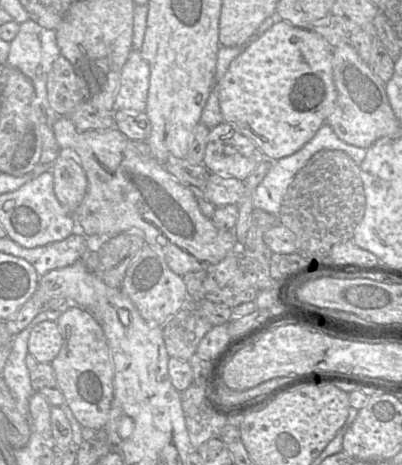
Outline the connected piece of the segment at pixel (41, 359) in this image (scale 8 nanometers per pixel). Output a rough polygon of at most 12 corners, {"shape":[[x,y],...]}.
{"shape":[[45,320],[31,331],[28,352],[51,363],[62,347],[57,322]]}

